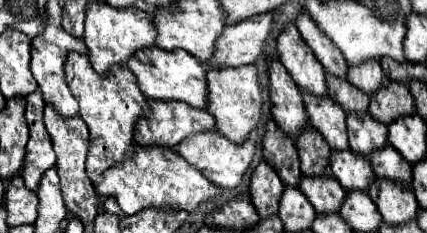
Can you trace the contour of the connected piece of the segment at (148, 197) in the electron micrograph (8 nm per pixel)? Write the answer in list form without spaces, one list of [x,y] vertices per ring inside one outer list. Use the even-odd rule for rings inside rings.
[[[135,145],[135,155],[131,161],[119,163],[117,167],[103,173],[103,181],[95,187],[99,195],[115,197],[125,215],[135,215],[143,209],[171,209],[193,213],[203,201],[215,199],[219,187],[205,179],[201,171],[189,165],[181,155],[167,147],[139,147]]]

